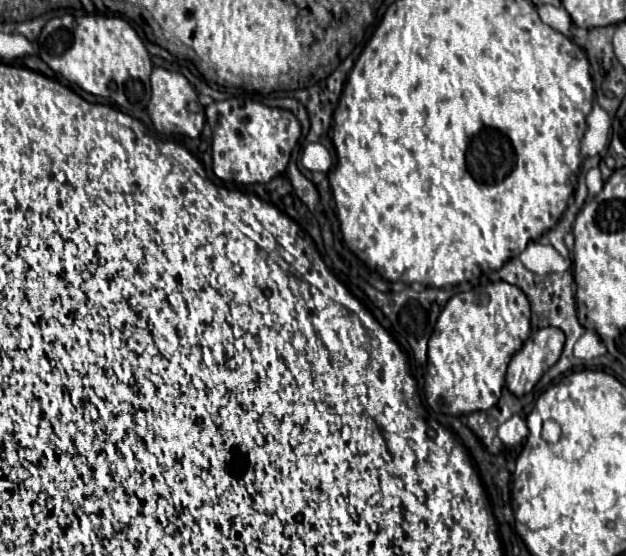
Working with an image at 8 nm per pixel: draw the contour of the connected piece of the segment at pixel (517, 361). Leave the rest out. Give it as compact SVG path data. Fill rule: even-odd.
M544 327L530 335L524 347L512 357L506 371L506 385L514 397L532 391L544 371L548 371L560 357L564 347L564 333L556 327Z

